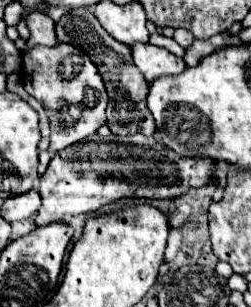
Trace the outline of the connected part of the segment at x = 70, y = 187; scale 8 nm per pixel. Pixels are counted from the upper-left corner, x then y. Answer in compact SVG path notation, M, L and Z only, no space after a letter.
M91 135L89 139L75 143L59 153L55 153L55 157L51 159L47 171L41 175L41 185L39 185L39 193L43 195L43 205L39 215L35 217L35 227L41 225L49 225L53 221L63 221L67 215L85 215L85 213L93 213L99 207L113 203L117 199L123 197L147 197L147 199L173 199L179 197L187 191L187 187L199 187L205 185L213 179L213 159L209 157L181 157L175 151L171 151L169 147L161 145L155 141L155 137L151 139L151 157L149 157L149 149L147 145L135 145L133 143L133 135L127 135L125 139L117 139L113 137L101 137L101 135Z

